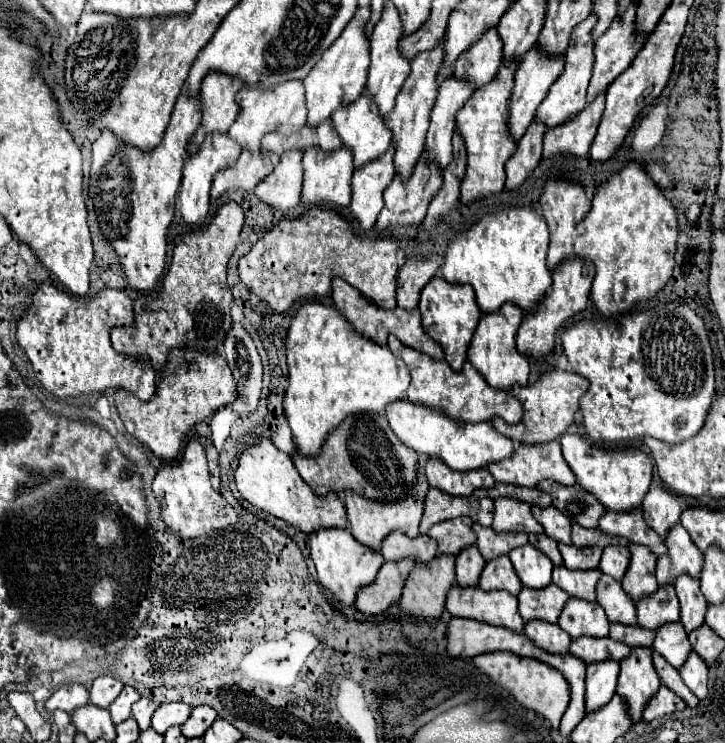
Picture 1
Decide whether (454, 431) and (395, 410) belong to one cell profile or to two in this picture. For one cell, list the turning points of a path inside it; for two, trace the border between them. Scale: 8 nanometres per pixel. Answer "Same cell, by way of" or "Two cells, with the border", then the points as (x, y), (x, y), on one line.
Same cell, by way of (432, 432), (404, 414)

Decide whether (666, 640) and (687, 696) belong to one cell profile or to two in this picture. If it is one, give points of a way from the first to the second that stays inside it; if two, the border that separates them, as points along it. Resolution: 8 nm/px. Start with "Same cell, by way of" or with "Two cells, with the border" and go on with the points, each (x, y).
Two cells, with the border (653, 650), (657, 651), (659, 655), (662, 655), (675, 669), (679, 670)

